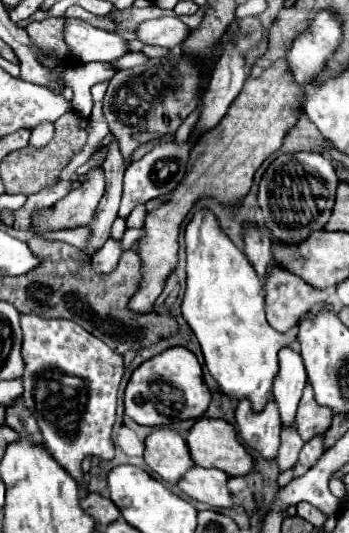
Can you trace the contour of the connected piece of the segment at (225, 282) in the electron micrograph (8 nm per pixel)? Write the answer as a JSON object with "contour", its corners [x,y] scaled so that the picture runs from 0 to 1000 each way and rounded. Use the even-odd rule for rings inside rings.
{"contour":[[[564,396],[553,403],[553,411],[530,426],[530,460],[536,460],[536,542],[530,542],[530,557],[519,572],[524,598],[553,617],[559,632],[570,636],[593,692],[628,719],[633,734],[673,749],[708,745],[725,767],[748,771],[759,756],[771,752],[782,707],[799,692],[794,659],[811,647],[828,647],[848,638],[851,612],[817,629],[817,625],[788,621],[765,606],[759,580],[754,580],[754,531],[736,508],[725,505],[725,497],[713,493],[713,486],[702,482],[702,475],[633,430],[610,396]]]}

